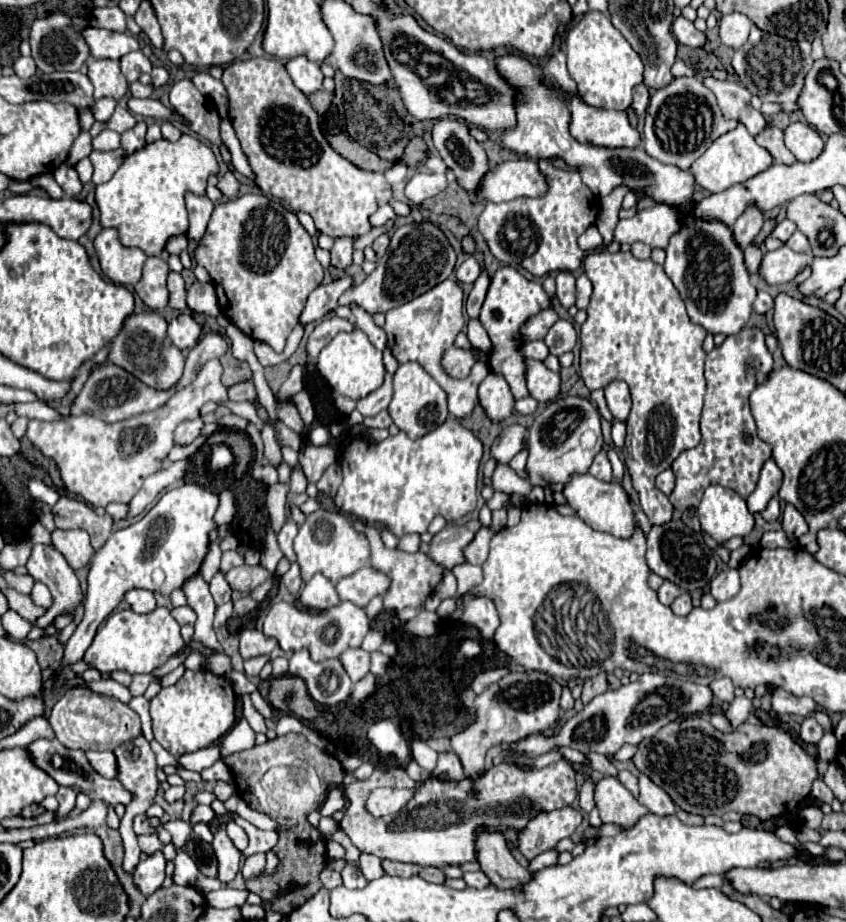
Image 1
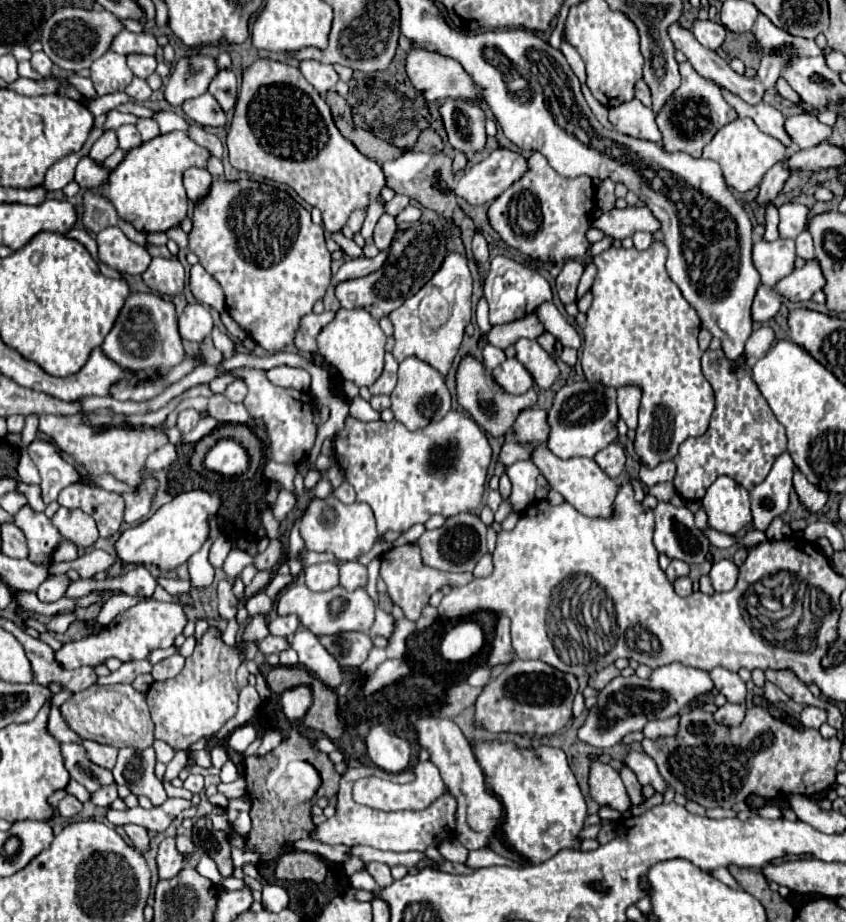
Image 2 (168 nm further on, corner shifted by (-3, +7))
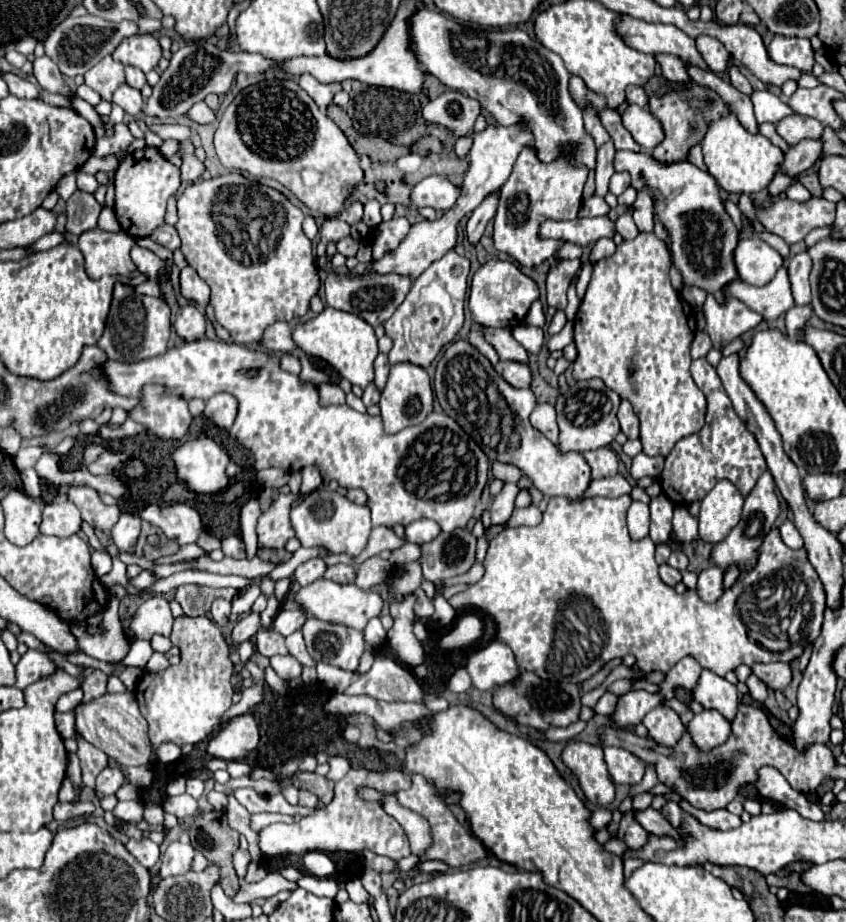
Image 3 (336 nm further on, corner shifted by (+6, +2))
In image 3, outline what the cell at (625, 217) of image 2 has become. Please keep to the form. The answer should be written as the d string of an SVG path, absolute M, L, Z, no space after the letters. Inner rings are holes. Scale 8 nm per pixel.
M608 216L600 218L574 218L574 220L546 220L542 222L538 236L540 238L554 238L562 242L572 242L580 248L592 246L596 240L614 234L614 222Z

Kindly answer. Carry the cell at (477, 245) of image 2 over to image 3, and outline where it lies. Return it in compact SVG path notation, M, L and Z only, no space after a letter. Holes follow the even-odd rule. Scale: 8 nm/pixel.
M488 194L482 200L482 204L472 212L472 216L468 220L468 226L466 226L466 234L468 234L470 244L478 244L478 240L484 234L484 228L486 228L488 220L492 220L494 214L496 214L496 208L498 208L498 194Z

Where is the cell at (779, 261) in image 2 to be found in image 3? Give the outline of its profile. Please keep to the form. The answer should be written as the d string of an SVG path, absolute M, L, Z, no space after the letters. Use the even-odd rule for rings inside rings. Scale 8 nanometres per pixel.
M758 236L740 240L734 250L734 264L738 276L754 286L764 286L774 278L776 270L782 266L782 256L770 248Z

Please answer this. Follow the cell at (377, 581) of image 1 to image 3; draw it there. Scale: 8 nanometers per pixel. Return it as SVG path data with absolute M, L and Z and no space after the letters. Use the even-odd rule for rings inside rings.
M334 564L334 566L328 566L328 570L324 572L324 578L336 580L340 584L350 584L354 582L354 574L356 570L350 564Z

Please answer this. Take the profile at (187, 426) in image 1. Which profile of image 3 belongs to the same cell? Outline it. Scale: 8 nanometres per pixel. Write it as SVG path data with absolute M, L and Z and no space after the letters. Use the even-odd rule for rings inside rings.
M144 386L140 404L128 410L128 416L164 440L184 438L192 422L188 400L172 394L168 386Z

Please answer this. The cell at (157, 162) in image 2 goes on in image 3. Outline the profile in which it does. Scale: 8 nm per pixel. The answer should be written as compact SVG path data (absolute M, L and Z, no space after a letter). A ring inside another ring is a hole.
M144 148L142 154L154 154L154 156L152 160L148 158L134 160L134 154L130 154L128 168L126 168L126 162L122 160L116 170L116 204L114 204L116 218L122 230L132 238L150 236L158 226L164 224L166 202L180 188L178 166L172 166L170 162L166 162L156 148Z

